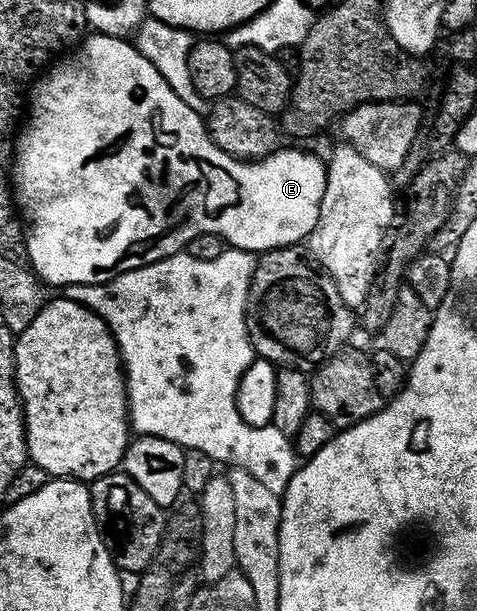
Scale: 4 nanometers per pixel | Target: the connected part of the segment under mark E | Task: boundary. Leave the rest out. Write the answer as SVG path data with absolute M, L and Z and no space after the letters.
M90 35L85 38L84 44L81 47L75 48L69 55L63 56L49 71L43 72L37 78L36 84L32 89L32 100L28 105L28 121L30 117L30 127L34 133L30 133L26 137L26 142L19 144L16 149L16 201L19 206L26 205L26 213L24 209L24 249L25 252L30 252L29 264L32 266L33 272L37 273L39 278L47 286L59 285L65 287L67 285L105 285L107 281L113 281L114 278L124 275L128 271L136 271L145 265L151 265L157 261L163 261L169 257L174 257L176 254L183 252L188 243L192 243L192 239L196 239L196 235L204 235L205 233L218 233L226 240L227 246L240 249L244 253L252 253L261 255L270 252L271 249L288 249L298 247L303 244L313 233L318 225L318 212L322 209L322 200L324 199L324 191L326 190L326 174L328 165L325 160L322 161L314 153L305 153L305 148L294 147L298 149L279 148L278 152L270 157L255 159L253 161L238 161L232 155L228 155L224 151L220 151L220 147L216 147L216 143L210 137L210 130L207 122L178 94L179 90L175 86L170 85L162 76L160 71L156 71L156 67L150 62L146 56L138 50L129 40L120 38L112 38L101 35Z

